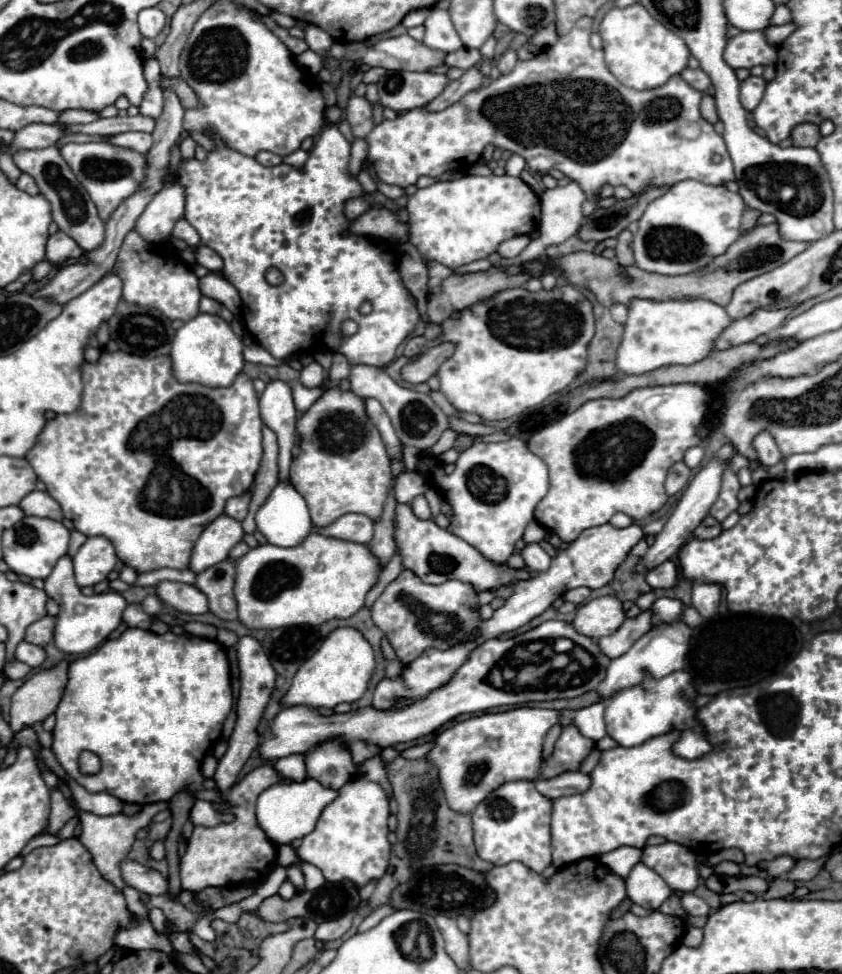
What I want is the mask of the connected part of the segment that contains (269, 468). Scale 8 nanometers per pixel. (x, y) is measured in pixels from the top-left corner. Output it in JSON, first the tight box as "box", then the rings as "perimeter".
{"box":[241,428,279,534],"perimeter":[[[263,428],[263,460],[261,460],[261,468],[257,472],[255,478],[255,486],[251,492],[251,504],[249,504],[249,514],[247,518],[241,522],[243,530],[247,534],[255,532],[255,512],[259,510],[259,506],[263,506],[263,502],[267,500],[267,494],[271,494],[271,490],[275,488],[275,482],[279,480],[279,468],[277,468],[277,454],[279,454],[279,446],[277,446],[277,436],[271,428]]]}

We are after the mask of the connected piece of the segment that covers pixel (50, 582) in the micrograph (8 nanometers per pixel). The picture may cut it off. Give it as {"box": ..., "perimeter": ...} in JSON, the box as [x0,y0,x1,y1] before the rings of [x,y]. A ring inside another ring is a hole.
{"box":[45,554,127,656],"perimeter":[[[69,554],[59,558],[59,562],[55,564],[51,576],[45,580],[45,592],[49,598],[53,598],[59,604],[53,642],[65,654],[81,656],[95,650],[121,624],[123,610],[127,608],[127,602],[119,592],[103,592],[97,596],[85,596],[81,588],[75,584],[73,560]]]}

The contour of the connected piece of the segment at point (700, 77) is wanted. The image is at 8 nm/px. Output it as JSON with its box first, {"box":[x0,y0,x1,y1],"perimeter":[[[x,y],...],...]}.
{"box":[681,68,711,92],"perimeter":[[[685,68],[683,72],[681,72],[681,76],[691,84],[691,86],[695,86],[697,90],[701,90],[701,92],[705,92],[709,86],[711,86],[711,80],[709,80],[709,76],[701,70],[701,68],[697,68],[697,70],[691,70],[691,68]]]}

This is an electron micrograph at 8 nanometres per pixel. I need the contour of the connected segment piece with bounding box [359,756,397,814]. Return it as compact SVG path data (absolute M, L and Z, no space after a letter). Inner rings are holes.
M375 756L375 758L367 760L367 762L359 768L359 772L361 772L361 776L365 776L365 778L371 780L371 782L377 782L377 784L385 790L385 794L387 794L387 798L389 798L389 808L391 808L393 814L397 814L397 802L395 802L395 798L393 798L391 784L389 784L389 780L387 780L387 774L385 774L385 768L383 768L381 758Z

